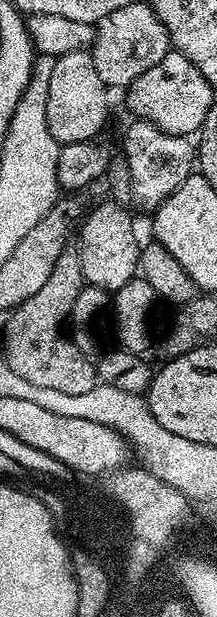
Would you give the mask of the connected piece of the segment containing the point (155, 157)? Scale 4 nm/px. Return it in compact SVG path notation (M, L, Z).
M138 118L132 119L132 121L132 124L127 128L127 133L125 133L123 136L123 156L125 159L127 159L127 176L129 179L131 179L131 196L133 199L135 199L135 204L137 207L154 210L161 206L161 202L165 198L169 198L169 194L173 194L173 190L177 190L177 186L181 186L181 182L185 182L185 178L187 176L192 175L193 169L197 164L197 148L196 145L192 143L190 139L188 139L188 137L163 132L153 122L149 122L148 120L140 120Z

